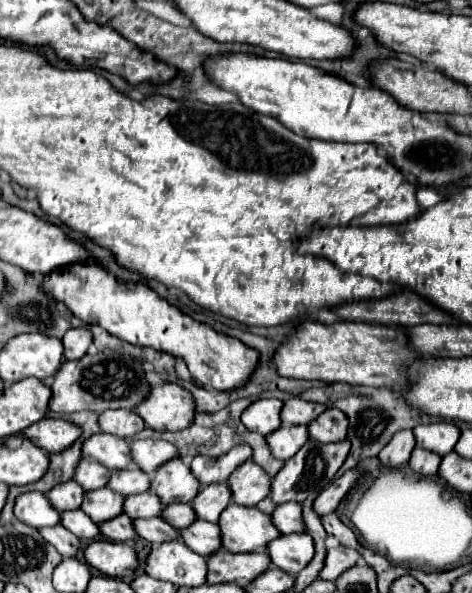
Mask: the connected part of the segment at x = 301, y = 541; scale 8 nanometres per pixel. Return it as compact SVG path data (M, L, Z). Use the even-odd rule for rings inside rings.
M282 534L278 536L278 540L272 540L266 546L266 550L272 564L276 564L280 570L290 574L300 572L314 556L314 544L308 534L302 534L302 536Z

